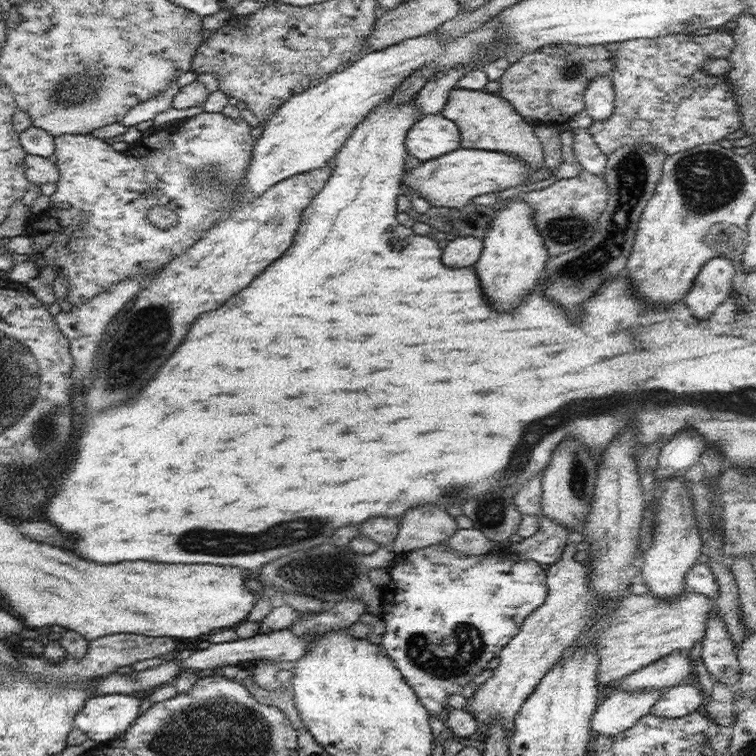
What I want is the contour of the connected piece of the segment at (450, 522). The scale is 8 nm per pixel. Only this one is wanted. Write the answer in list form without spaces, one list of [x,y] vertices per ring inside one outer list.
[[[420,506],[402,516],[391,547],[399,557],[417,548],[447,543],[458,529],[455,518],[449,516],[446,510],[436,506]]]

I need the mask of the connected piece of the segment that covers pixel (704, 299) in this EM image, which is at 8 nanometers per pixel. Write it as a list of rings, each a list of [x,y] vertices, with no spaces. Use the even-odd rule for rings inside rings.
[[[716,257],[702,266],[691,286],[692,290],[684,298],[696,318],[710,318],[722,300],[728,298],[728,292],[733,292],[733,280],[738,276],[733,263],[731,259]]]

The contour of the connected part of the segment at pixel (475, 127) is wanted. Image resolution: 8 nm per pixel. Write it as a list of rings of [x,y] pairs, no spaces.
[[[456,87],[449,92],[448,102],[441,114],[458,125],[462,148],[508,153],[522,159],[530,166],[529,170],[542,168],[544,148],[541,139],[534,132],[534,125],[526,122],[510,102],[498,93]]]

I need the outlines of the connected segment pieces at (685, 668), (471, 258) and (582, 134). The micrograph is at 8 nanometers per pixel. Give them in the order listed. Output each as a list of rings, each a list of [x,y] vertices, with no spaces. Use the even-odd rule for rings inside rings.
[[[677,652],[651,662],[648,666],[619,679],[615,690],[632,692],[666,689],[691,676],[690,653]]]
[[[471,236],[456,237],[444,248],[442,260],[446,266],[466,268],[466,266],[476,264],[482,251],[483,239]]]
[[[576,128],[572,131],[573,151],[577,162],[591,174],[604,175],[607,155],[599,149],[592,133],[587,128]]]

